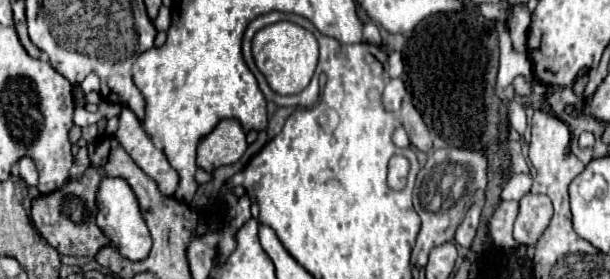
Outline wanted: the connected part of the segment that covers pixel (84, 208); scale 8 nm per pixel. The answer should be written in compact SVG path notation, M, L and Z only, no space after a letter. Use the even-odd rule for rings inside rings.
M88 166L78 180L68 180L62 188L50 194L40 194L38 198L32 200L30 216L34 226L46 238L46 242L50 242L50 246L54 246L60 254L94 258L100 248L110 244L110 240L104 236L104 232L96 224L100 182L102 182L100 174L92 166Z

